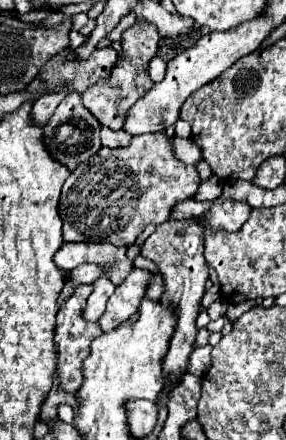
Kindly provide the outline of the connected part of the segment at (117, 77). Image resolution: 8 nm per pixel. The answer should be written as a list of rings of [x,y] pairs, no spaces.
[[[134,24],[132,28],[128,28],[122,34],[124,56],[118,58],[114,72],[110,72],[110,76],[106,80],[100,80],[98,84],[94,84],[94,88],[90,88],[82,94],[84,106],[98,118],[98,122],[102,126],[108,126],[110,130],[120,130],[126,122],[126,114],[128,114],[130,106],[152,88],[154,82],[148,76],[148,62],[156,54],[158,44],[160,44],[158,32],[154,32],[154,28],[142,28],[142,24]]]

